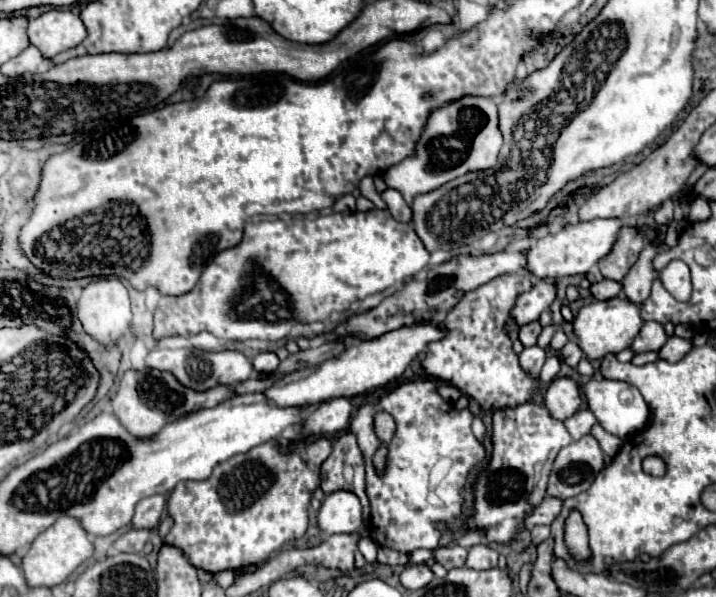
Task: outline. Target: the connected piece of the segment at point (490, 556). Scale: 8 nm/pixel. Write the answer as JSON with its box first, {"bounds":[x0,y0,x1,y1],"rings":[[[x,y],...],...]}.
{"bounds":[467,545,499,571],"rings":[[[475,545],[475,547],[469,549],[467,567],[483,571],[483,569],[489,569],[489,567],[497,567],[497,559],[499,559],[497,551],[489,549],[487,545]]]}

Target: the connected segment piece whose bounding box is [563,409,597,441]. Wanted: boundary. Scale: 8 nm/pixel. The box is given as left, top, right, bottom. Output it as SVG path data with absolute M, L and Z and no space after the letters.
M581 409L575 415L571 415L569 419L565 419L563 423L565 423L567 431L571 433L571 437L577 441L577 439L581 439L583 435L587 435L591 431L591 427L597 423L597 419L595 419L595 415L591 411Z

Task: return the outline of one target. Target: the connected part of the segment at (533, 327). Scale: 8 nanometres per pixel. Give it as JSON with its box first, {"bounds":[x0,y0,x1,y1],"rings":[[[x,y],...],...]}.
{"bounds":[519,321,543,347],"rings":[[[539,321],[521,325],[521,329],[519,329],[519,339],[521,339],[521,343],[523,343],[525,347],[535,345],[535,343],[537,343],[537,337],[539,337],[539,333],[541,333],[541,329],[543,329],[543,327],[541,327]]]}

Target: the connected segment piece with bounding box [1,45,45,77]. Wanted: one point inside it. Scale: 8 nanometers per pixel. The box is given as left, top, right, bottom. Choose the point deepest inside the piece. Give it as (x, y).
(30, 61)

